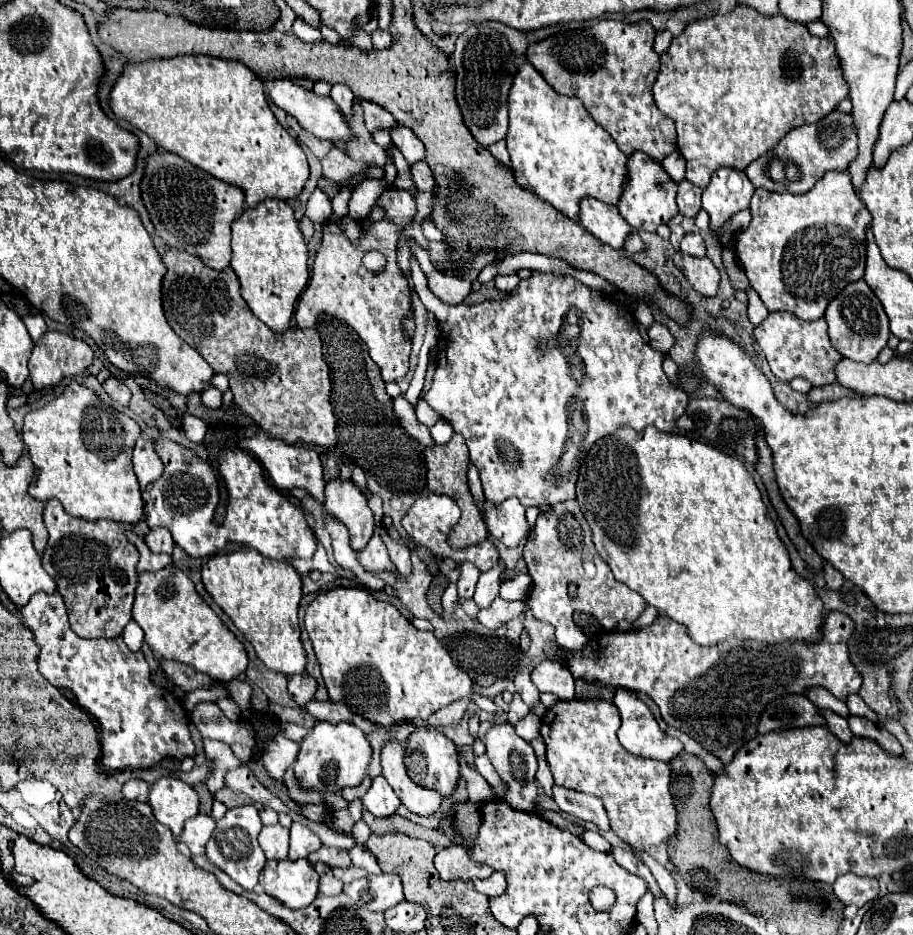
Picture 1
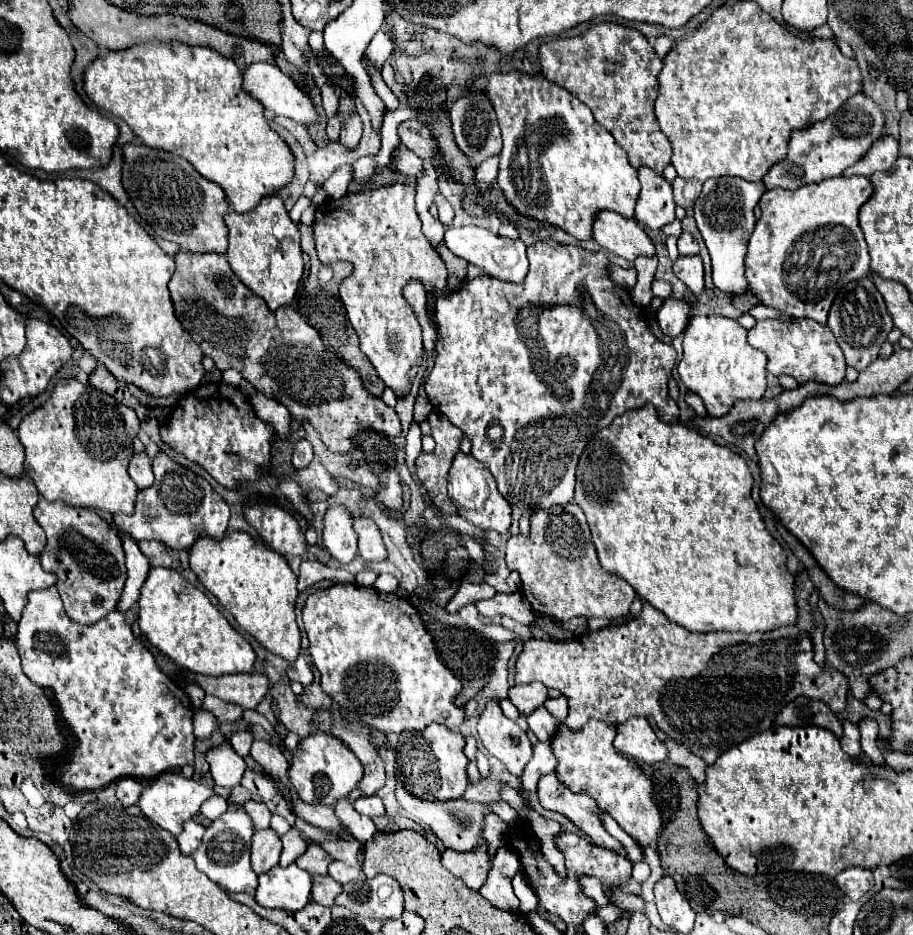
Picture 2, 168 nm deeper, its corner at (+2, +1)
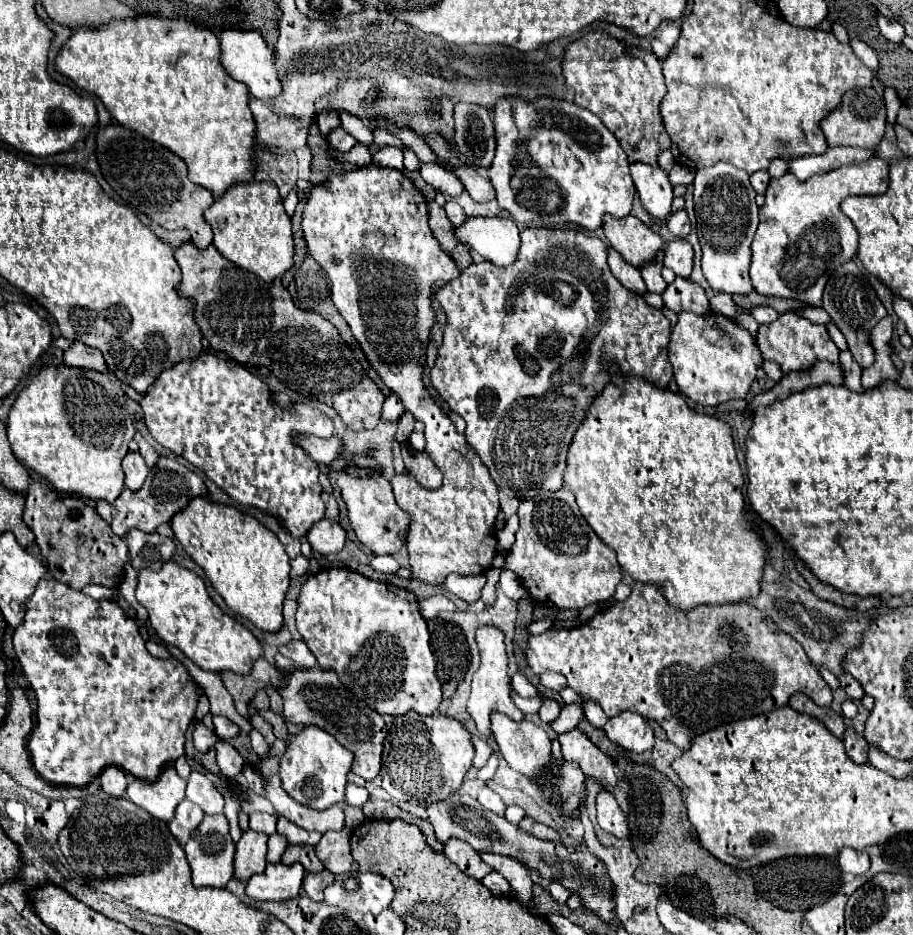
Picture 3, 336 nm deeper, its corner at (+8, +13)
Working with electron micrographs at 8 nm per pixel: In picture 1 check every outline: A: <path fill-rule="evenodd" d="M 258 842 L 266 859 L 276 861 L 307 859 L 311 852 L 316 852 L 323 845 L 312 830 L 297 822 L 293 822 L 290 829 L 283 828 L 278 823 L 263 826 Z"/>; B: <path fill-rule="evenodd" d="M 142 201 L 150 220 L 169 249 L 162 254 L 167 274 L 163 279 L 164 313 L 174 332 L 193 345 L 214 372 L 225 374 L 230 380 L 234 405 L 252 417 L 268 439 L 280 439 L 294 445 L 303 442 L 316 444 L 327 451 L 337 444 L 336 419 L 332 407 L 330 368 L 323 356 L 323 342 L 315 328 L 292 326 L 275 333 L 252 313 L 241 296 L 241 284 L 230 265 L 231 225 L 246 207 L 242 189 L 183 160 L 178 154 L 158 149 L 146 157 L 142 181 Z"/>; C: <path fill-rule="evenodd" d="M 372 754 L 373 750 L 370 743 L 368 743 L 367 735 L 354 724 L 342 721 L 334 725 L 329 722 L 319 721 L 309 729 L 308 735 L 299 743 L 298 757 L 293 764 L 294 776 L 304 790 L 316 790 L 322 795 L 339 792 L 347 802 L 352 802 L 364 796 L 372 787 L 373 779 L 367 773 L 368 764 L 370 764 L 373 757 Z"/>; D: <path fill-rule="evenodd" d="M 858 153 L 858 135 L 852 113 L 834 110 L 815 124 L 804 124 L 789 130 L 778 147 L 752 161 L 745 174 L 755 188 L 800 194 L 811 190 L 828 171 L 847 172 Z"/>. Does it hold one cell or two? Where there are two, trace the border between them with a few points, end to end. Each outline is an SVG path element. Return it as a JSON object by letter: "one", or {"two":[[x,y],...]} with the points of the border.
{"A":{"two":[[289,829],[288,844],[287,858]]},"B":{"two":[[169,247],[187,250],[214,269],[219,270],[229,265]]},"C":{"two":[[366,772],[359,784],[347,786],[338,791]]},"D":"one"}

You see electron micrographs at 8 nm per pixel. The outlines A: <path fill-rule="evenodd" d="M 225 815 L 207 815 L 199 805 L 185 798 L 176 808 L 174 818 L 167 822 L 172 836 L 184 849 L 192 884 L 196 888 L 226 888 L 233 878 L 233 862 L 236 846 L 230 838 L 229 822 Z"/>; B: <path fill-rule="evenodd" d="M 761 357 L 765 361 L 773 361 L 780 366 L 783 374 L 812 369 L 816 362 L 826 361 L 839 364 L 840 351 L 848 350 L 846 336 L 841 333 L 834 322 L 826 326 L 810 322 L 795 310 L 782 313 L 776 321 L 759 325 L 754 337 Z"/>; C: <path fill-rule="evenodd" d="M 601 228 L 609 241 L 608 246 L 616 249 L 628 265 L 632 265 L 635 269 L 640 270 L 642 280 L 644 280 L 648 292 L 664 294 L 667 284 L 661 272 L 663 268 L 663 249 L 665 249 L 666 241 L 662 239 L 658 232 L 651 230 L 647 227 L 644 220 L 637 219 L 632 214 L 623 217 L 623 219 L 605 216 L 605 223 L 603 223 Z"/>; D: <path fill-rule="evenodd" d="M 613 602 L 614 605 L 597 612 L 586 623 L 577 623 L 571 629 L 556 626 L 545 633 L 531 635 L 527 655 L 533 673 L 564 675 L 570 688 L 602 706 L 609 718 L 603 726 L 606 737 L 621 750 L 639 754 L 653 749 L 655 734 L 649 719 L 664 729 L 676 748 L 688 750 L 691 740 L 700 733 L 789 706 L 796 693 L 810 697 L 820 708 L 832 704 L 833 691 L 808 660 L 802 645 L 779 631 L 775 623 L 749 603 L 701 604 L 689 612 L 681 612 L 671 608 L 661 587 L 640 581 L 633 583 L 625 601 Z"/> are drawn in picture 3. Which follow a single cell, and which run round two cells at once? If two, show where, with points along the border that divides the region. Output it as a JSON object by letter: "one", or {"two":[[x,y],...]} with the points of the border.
{"A":{"two":[[207,815],[190,833],[183,847]]},"B":{"two":[[826,326],[831,340],[839,351]]},"C":{"two":[[662,250],[654,260],[649,261],[640,270]]},"D":{"two":[[609,718],[620,712],[632,711],[640,714],[646,720]]}}

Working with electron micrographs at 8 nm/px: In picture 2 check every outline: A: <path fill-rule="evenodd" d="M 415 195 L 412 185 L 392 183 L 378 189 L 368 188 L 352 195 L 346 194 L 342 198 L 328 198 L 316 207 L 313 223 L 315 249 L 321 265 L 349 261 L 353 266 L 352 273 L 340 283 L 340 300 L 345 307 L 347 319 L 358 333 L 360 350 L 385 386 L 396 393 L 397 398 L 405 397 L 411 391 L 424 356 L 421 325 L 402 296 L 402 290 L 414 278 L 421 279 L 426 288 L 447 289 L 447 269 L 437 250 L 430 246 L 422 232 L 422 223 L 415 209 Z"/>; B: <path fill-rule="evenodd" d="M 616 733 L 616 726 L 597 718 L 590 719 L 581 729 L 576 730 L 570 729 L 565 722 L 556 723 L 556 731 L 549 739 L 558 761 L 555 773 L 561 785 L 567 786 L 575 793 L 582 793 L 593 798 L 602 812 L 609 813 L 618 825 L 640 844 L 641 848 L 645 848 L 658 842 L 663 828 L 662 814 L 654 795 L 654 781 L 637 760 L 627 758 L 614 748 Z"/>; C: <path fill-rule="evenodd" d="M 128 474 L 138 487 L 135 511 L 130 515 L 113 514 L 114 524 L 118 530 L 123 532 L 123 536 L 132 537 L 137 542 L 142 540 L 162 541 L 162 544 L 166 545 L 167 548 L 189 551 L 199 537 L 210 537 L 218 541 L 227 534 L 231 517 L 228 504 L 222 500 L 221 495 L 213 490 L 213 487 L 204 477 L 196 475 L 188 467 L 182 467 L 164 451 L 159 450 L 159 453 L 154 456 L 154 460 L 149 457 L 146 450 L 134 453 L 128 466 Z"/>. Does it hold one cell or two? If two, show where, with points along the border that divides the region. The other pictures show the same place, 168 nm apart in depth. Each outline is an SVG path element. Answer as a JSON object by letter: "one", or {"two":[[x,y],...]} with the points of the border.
{"A":"one","B":"one","C":{"two":[[152,459],[151,468],[154,480],[151,485],[138,490]]}}

